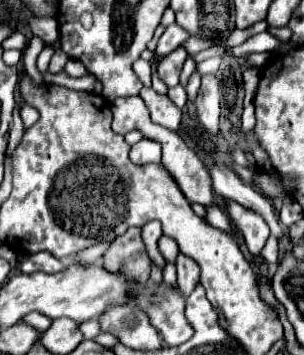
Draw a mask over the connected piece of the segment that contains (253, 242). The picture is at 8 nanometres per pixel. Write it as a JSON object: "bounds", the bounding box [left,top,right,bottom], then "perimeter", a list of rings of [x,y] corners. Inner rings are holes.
{"bounds":[224,199,270,257],"perimeter":[[[224,199],[224,207],[228,211],[228,217],[236,225],[236,229],[244,235],[248,251],[252,255],[260,257],[260,253],[270,237],[270,231],[268,231],[268,225],[264,223],[264,219],[260,219],[260,215],[240,207],[236,201],[230,201],[230,199]]]}

